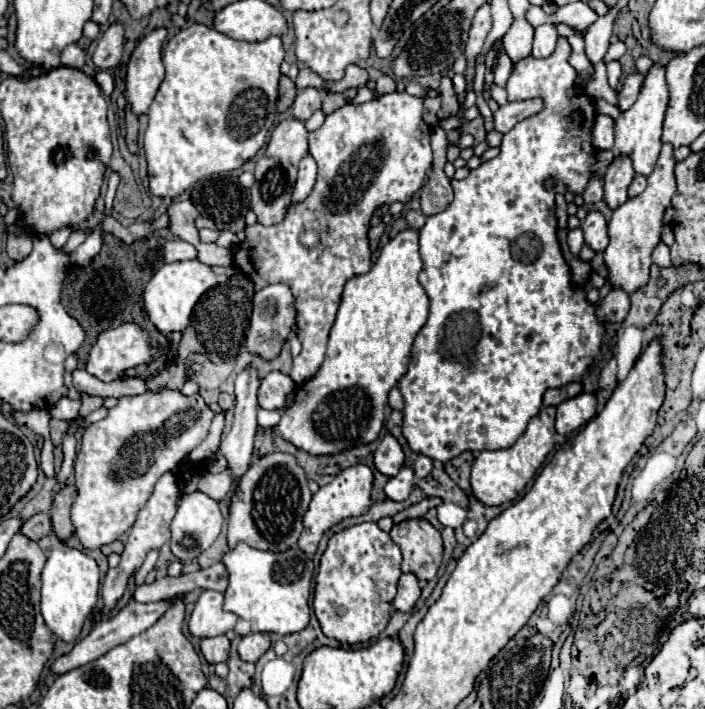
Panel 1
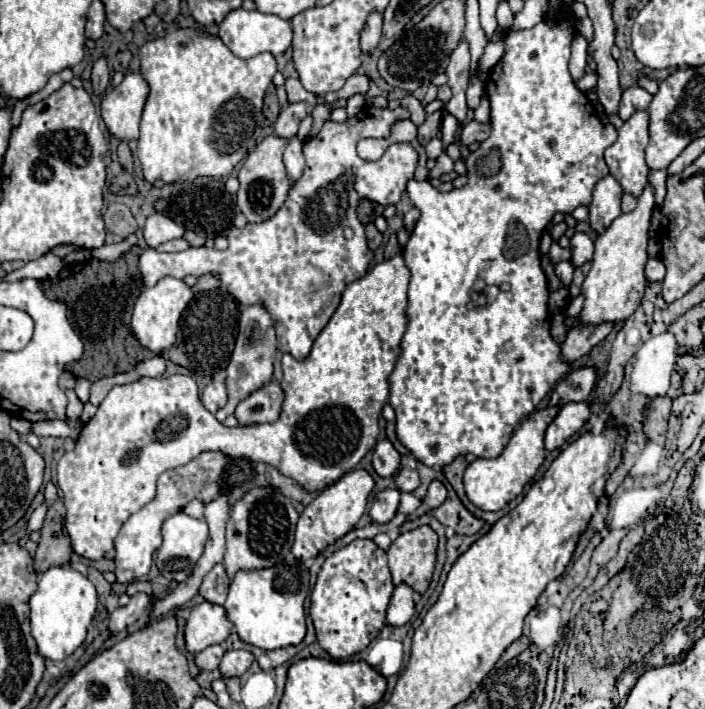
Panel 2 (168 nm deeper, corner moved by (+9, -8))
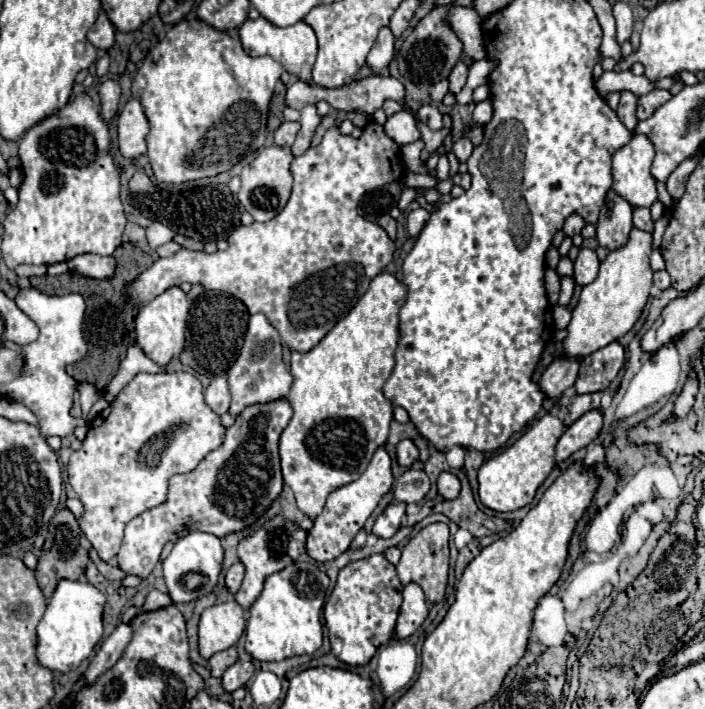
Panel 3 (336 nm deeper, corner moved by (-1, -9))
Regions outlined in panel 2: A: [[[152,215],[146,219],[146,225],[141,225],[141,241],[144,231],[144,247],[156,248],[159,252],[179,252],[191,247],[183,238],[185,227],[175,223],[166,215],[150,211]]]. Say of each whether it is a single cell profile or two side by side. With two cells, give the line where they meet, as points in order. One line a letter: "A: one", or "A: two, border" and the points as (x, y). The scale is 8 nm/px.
A: two, border (182, 238), (171, 238), (154, 247)

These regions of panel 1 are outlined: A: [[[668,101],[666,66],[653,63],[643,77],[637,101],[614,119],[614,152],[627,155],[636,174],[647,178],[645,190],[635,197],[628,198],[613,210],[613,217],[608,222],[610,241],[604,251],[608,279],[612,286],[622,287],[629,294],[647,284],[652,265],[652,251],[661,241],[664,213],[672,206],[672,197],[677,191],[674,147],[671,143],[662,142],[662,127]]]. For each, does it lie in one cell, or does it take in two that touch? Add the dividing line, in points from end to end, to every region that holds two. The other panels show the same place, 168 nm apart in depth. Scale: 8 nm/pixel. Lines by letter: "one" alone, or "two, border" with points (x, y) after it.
A: two, border (662, 142), (658, 157), (647, 177)

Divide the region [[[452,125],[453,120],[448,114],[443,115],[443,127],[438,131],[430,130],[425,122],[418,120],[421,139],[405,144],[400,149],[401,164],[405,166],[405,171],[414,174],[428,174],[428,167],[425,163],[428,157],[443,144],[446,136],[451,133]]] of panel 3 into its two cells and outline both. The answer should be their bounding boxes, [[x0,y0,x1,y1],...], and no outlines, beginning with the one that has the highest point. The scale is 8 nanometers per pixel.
[[418,114,453,163],[400,140,428,174]]

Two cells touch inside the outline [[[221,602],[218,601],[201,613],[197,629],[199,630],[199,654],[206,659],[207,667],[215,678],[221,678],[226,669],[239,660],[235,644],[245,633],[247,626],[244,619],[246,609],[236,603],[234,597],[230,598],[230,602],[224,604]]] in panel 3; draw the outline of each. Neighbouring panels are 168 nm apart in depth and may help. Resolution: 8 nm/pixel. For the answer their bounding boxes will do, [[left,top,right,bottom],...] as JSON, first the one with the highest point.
[[199,597,247,660],[207,646,239,678]]

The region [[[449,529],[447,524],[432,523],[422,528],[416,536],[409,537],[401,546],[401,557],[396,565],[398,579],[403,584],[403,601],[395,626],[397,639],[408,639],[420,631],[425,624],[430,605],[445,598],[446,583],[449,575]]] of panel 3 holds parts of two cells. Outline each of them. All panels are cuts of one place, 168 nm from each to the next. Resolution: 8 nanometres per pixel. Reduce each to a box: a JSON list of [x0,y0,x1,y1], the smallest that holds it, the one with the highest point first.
[[396,523,449,604],[395,582,430,639]]

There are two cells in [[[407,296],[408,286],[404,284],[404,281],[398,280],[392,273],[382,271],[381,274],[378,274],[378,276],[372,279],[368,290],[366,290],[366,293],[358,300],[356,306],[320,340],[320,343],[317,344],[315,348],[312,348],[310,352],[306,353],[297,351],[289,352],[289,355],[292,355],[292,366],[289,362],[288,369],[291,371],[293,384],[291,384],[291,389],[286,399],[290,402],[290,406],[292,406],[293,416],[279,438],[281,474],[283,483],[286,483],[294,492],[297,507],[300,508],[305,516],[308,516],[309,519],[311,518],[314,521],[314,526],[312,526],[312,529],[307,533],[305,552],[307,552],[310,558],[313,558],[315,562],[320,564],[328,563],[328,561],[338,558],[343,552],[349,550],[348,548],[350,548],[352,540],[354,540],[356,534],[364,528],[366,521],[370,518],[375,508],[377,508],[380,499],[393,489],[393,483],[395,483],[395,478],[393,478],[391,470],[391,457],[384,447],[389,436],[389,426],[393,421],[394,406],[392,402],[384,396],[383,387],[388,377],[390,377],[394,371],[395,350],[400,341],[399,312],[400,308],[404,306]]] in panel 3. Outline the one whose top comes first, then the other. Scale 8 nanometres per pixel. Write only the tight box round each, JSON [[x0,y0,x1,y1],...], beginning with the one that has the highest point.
[[279,271,408,519],[305,445,395,564]]

